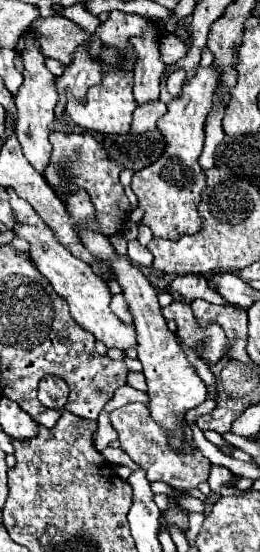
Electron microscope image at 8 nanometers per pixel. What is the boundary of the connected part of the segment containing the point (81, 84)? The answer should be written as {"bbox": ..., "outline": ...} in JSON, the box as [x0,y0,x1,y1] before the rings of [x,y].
{"bbox":[55,47,103,117],"outline":[[[85,47],[77,49],[73,53],[73,63],[65,67],[65,73],[57,77],[57,89],[59,89],[59,103],[55,107],[55,115],[61,117],[65,111],[65,91],[71,89],[75,97],[85,97],[87,89],[93,85],[99,85],[103,79],[101,61],[93,59]]]}

